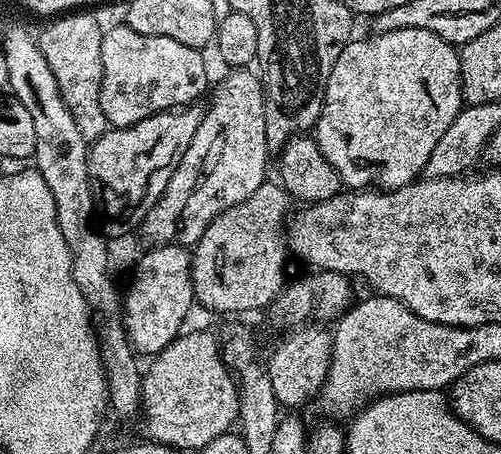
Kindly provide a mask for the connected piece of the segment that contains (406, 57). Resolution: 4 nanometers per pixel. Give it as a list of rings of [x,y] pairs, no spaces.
[[[430,29],[380,31],[373,39],[353,38],[338,53],[330,81],[326,85],[322,113],[314,128],[314,138],[322,157],[334,165],[340,182],[348,189],[368,189],[379,184],[384,189],[405,187],[421,178],[424,166],[434,153],[434,145],[465,106],[460,91],[460,53]]]

